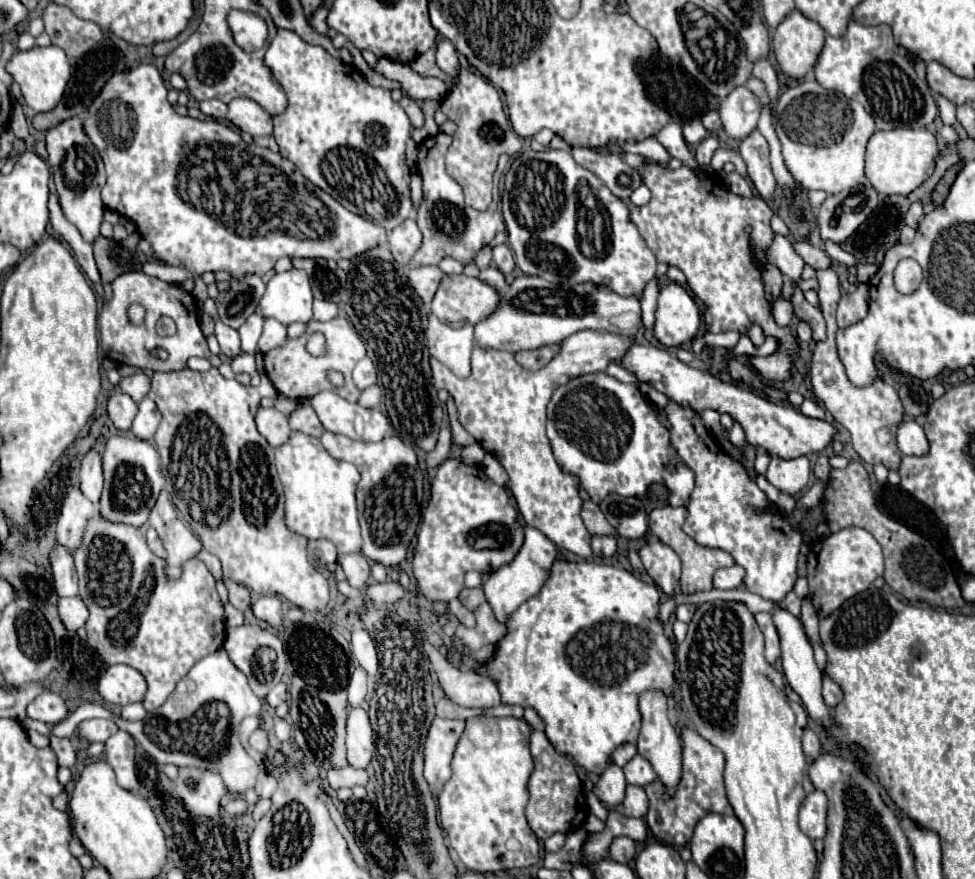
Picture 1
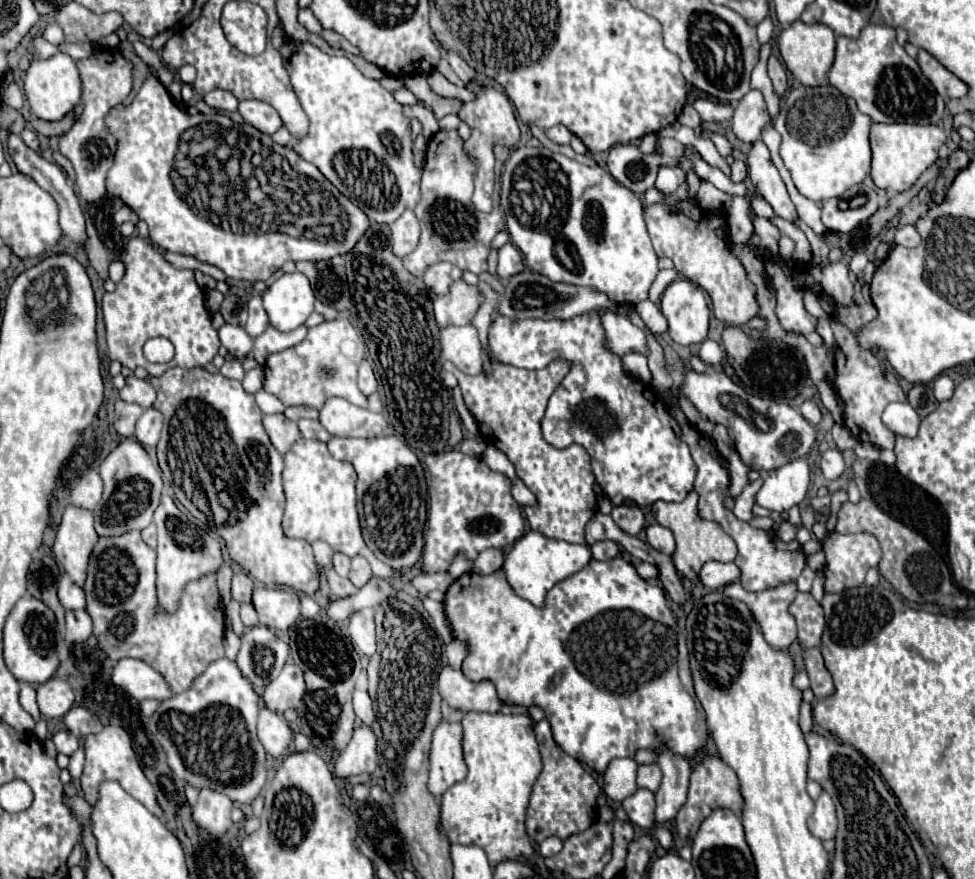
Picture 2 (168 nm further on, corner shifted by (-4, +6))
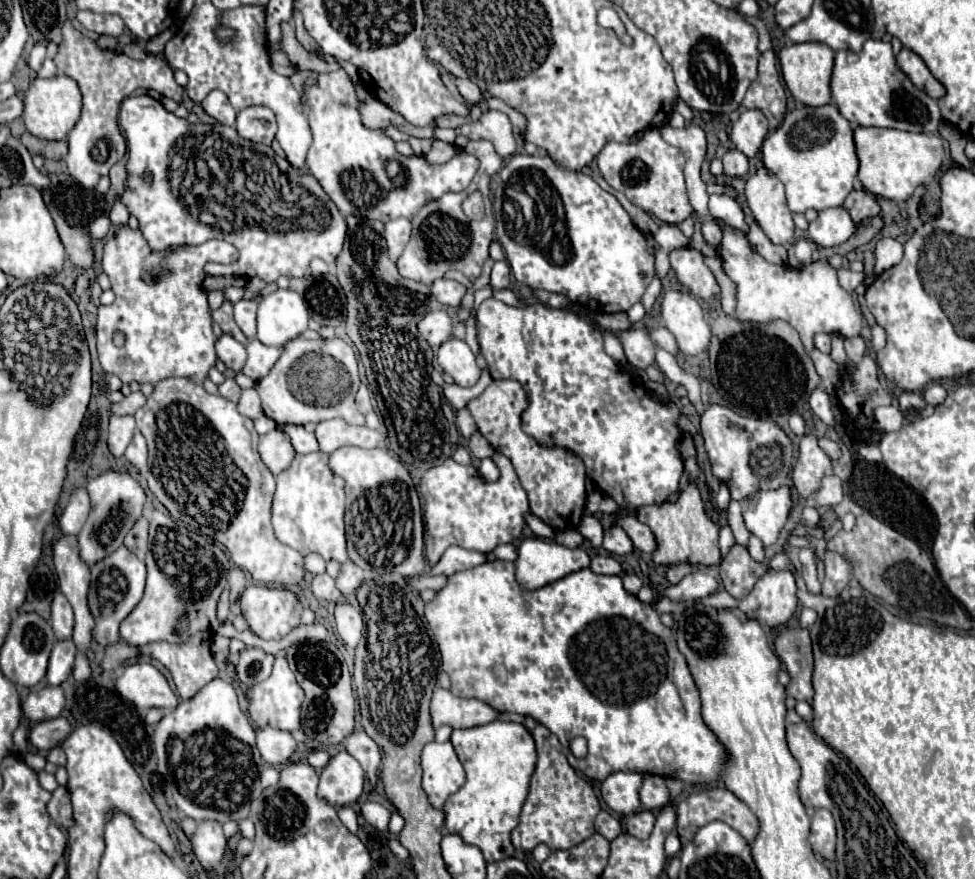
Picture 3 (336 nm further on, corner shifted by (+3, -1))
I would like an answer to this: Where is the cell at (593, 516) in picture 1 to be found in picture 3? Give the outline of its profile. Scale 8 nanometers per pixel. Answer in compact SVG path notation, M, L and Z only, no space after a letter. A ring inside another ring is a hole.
M564 531L564 533L558 533L554 539L566 547L578 547L584 541L584 537L578 531Z

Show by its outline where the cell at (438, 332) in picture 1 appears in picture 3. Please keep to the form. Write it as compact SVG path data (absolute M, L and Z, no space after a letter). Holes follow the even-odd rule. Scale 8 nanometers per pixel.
M456 337L442 343L438 351L438 363L444 369L444 373L448 373L454 379L454 383L460 387L476 385L482 373L466 341L460 341Z

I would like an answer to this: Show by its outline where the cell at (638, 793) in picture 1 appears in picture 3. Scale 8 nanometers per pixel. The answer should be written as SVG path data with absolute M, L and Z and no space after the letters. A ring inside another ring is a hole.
M640 809L638 813L632 813L626 817L626 831L638 839L648 839L654 829L654 813L648 809Z

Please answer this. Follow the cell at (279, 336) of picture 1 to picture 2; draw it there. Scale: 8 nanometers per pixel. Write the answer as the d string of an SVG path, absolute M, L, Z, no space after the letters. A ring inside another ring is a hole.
M269 326L261 336L255 338L255 346L253 346L253 354L255 354L255 360L259 364L265 364L267 356L273 354L273 352L281 352L285 348L291 348L295 344L299 344L307 334L307 328L305 326L299 326L291 332L281 332L273 326Z

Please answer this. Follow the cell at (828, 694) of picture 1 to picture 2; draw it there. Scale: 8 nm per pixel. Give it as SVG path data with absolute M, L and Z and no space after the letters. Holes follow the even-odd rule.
M819 648L805 650L805 668L811 680L811 690L815 698L829 698L835 692L835 684L833 684L829 670L825 668Z

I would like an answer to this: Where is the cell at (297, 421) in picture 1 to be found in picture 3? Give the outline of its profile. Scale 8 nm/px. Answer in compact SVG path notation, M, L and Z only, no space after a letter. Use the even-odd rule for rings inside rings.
M284 425L282 431L290 437L290 441L292 441L296 453L306 455L306 453L318 451L318 441L316 441L314 433L306 431L304 427L298 427L298 425Z

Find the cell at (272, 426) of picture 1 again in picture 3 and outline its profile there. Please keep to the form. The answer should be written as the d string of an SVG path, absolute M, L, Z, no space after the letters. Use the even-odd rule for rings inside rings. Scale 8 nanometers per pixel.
M274 429L268 435L260 437L258 453L264 461L264 465L270 469L272 475L278 475L286 471L294 459L294 447L290 445L290 439L282 433L282 429Z

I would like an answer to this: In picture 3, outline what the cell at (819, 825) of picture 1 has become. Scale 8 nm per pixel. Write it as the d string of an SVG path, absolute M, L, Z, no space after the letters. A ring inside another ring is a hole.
M816 809L808 841L814 853L820 853L828 861L836 859L836 825L828 809Z

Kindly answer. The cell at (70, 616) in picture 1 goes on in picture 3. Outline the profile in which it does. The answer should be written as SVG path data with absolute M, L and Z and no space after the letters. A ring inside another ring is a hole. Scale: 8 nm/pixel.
M70 639L66 641L58 641L52 649L50 661L48 661L48 673L46 673L46 681L50 685L60 685L62 681L66 681L72 673L72 665L74 665L74 643Z

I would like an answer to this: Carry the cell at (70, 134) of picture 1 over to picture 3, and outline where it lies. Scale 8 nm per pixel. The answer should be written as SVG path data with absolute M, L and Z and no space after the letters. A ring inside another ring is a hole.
M70 21L62 27L62 43L58 45L58 55L54 57L54 63L58 67L58 73L64 73L72 77L82 93L82 117L78 125L70 131L68 137L68 155L66 165L70 175L82 185L82 187L96 187L98 179L108 175L110 167L118 163L126 155L126 139L120 141L120 129L116 123L120 103L138 87L154 89L162 97L168 97L176 103L182 103L184 87L180 87L174 77L168 63L158 55L148 55L142 61L130 59L124 53L106 51L96 45L94 39L82 35L72 27Z

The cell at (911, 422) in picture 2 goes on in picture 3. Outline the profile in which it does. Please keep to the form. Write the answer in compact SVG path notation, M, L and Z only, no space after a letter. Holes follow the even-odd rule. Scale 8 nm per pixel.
M882 405L874 409L874 427L882 433L902 427L902 411L898 405Z

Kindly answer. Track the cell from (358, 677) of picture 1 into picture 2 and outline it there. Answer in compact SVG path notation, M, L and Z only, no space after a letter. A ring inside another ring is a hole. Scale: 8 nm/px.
M355 690L353 692L353 709L355 714L359 716L359 720L363 720L367 726L373 724L375 720L375 714L373 714L373 708L371 708L371 698L367 690Z

